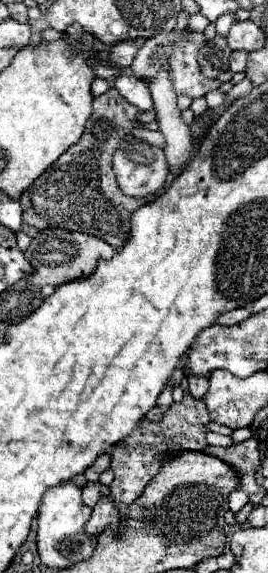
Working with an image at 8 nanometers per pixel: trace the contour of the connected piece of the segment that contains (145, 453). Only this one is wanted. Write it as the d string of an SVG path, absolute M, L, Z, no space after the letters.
M189 392L179 404L171 404L171 408L161 416L159 422L151 422L143 418L137 428L117 442L111 450L111 468L115 472L115 478L111 482L111 496L119 504L121 518L127 516L127 506L143 494L145 484L153 478L153 474L159 472L159 462L161 454L165 452L181 452L181 450L191 450L191 448L205 448L205 424L209 422L209 414L205 408L203 400L195 400Z

